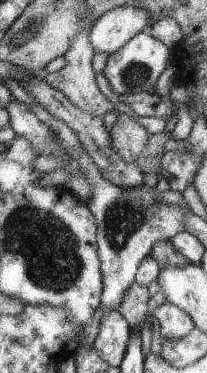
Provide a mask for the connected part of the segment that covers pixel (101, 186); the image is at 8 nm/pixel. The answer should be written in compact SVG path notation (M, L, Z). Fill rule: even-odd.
M30 104L28 107L37 119L42 120L55 133L61 147L65 148L65 151L79 164L79 168L85 174L86 184L91 190L91 199L87 207L95 218L97 226L96 244L100 257L103 287L100 306L94 311L92 321L84 327L80 339L81 344L90 349L100 331L100 319L122 305L124 293L130 289L132 283L135 283L141 261L151 256L152 249L159 240L168 242L177 234L185 232L187 211L182 207L162 202L161 193L156 188L144 184L139 187L122 188L111 183L101 175L100 169L81 147L78 137L66 123L50 116L48 111L41 106Z

